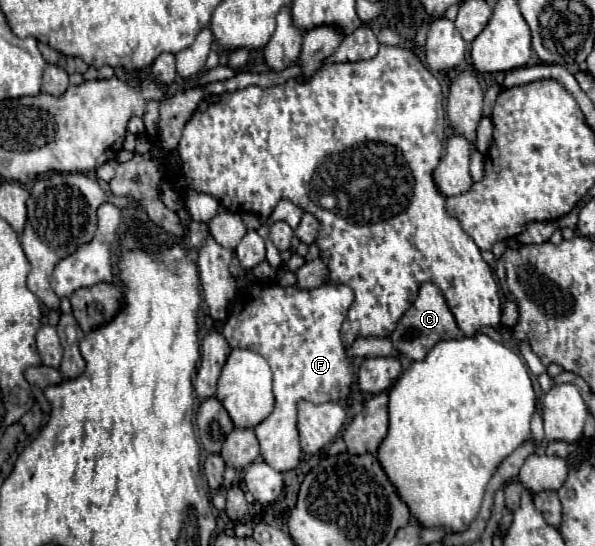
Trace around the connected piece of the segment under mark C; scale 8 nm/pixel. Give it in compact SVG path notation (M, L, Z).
M426 282L420 286L414 304L408 308L408 312L400 318L396 330L390 334L394 348L410 360L426 358L426 354L434 348L436 342L452 340L452 338L462 338L462 330L458 328L442 292L432 282Z

